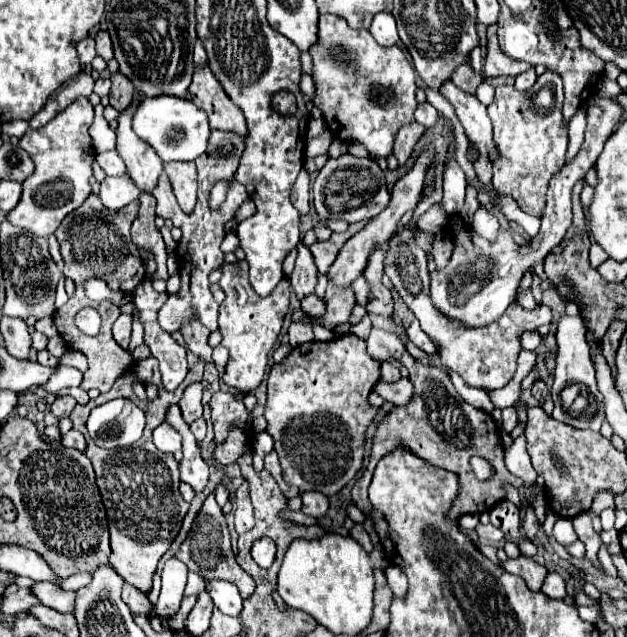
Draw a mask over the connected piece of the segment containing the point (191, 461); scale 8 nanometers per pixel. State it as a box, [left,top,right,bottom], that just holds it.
[178,422,210,492]

